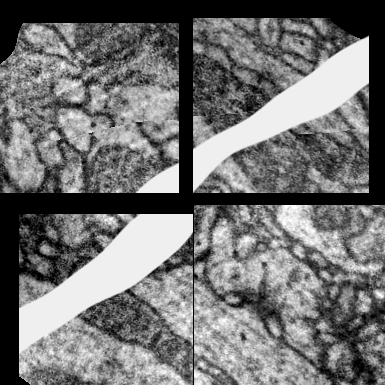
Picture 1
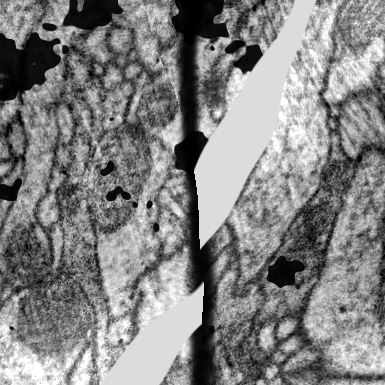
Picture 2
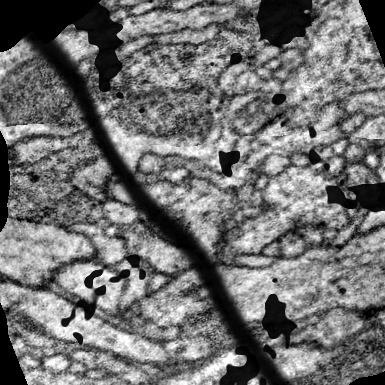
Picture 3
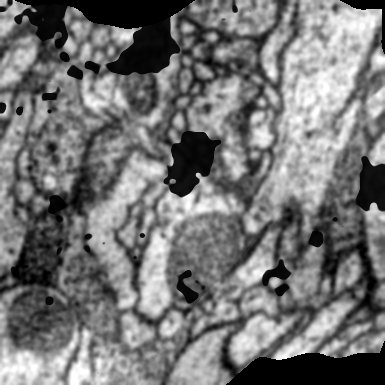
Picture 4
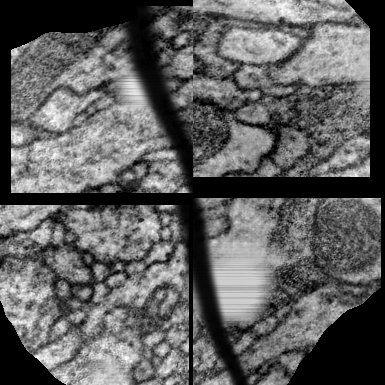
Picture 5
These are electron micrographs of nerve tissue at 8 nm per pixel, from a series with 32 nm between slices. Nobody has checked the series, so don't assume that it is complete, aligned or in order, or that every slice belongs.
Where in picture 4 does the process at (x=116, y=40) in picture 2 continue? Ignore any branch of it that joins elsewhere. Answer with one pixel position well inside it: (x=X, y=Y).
(x=101, y=35)

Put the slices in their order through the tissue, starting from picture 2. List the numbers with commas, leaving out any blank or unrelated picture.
2, 1, 5, 3, 4

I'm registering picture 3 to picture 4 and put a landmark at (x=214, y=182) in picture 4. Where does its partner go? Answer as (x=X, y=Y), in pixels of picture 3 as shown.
(x=228, y=223)

